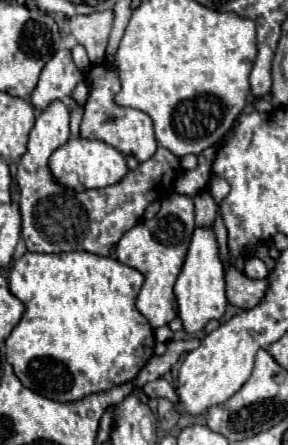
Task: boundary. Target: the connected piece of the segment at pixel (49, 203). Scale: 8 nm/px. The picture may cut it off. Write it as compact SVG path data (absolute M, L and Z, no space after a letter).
M52 102L38 114L30 132L28 152L18 162L16 182L20 186L20 214L22 214L22 238L30 252L90 252L96 256L112 256L118 240L134 228L144 210L154 198L172 188L172 182L182 172L178 158L166 148L158 146L156 154L142 162L136 170L130 170L118 184L100 190L76 192L56 182L48 168L48 158L56 148L70 138L70 114L62 102Z

